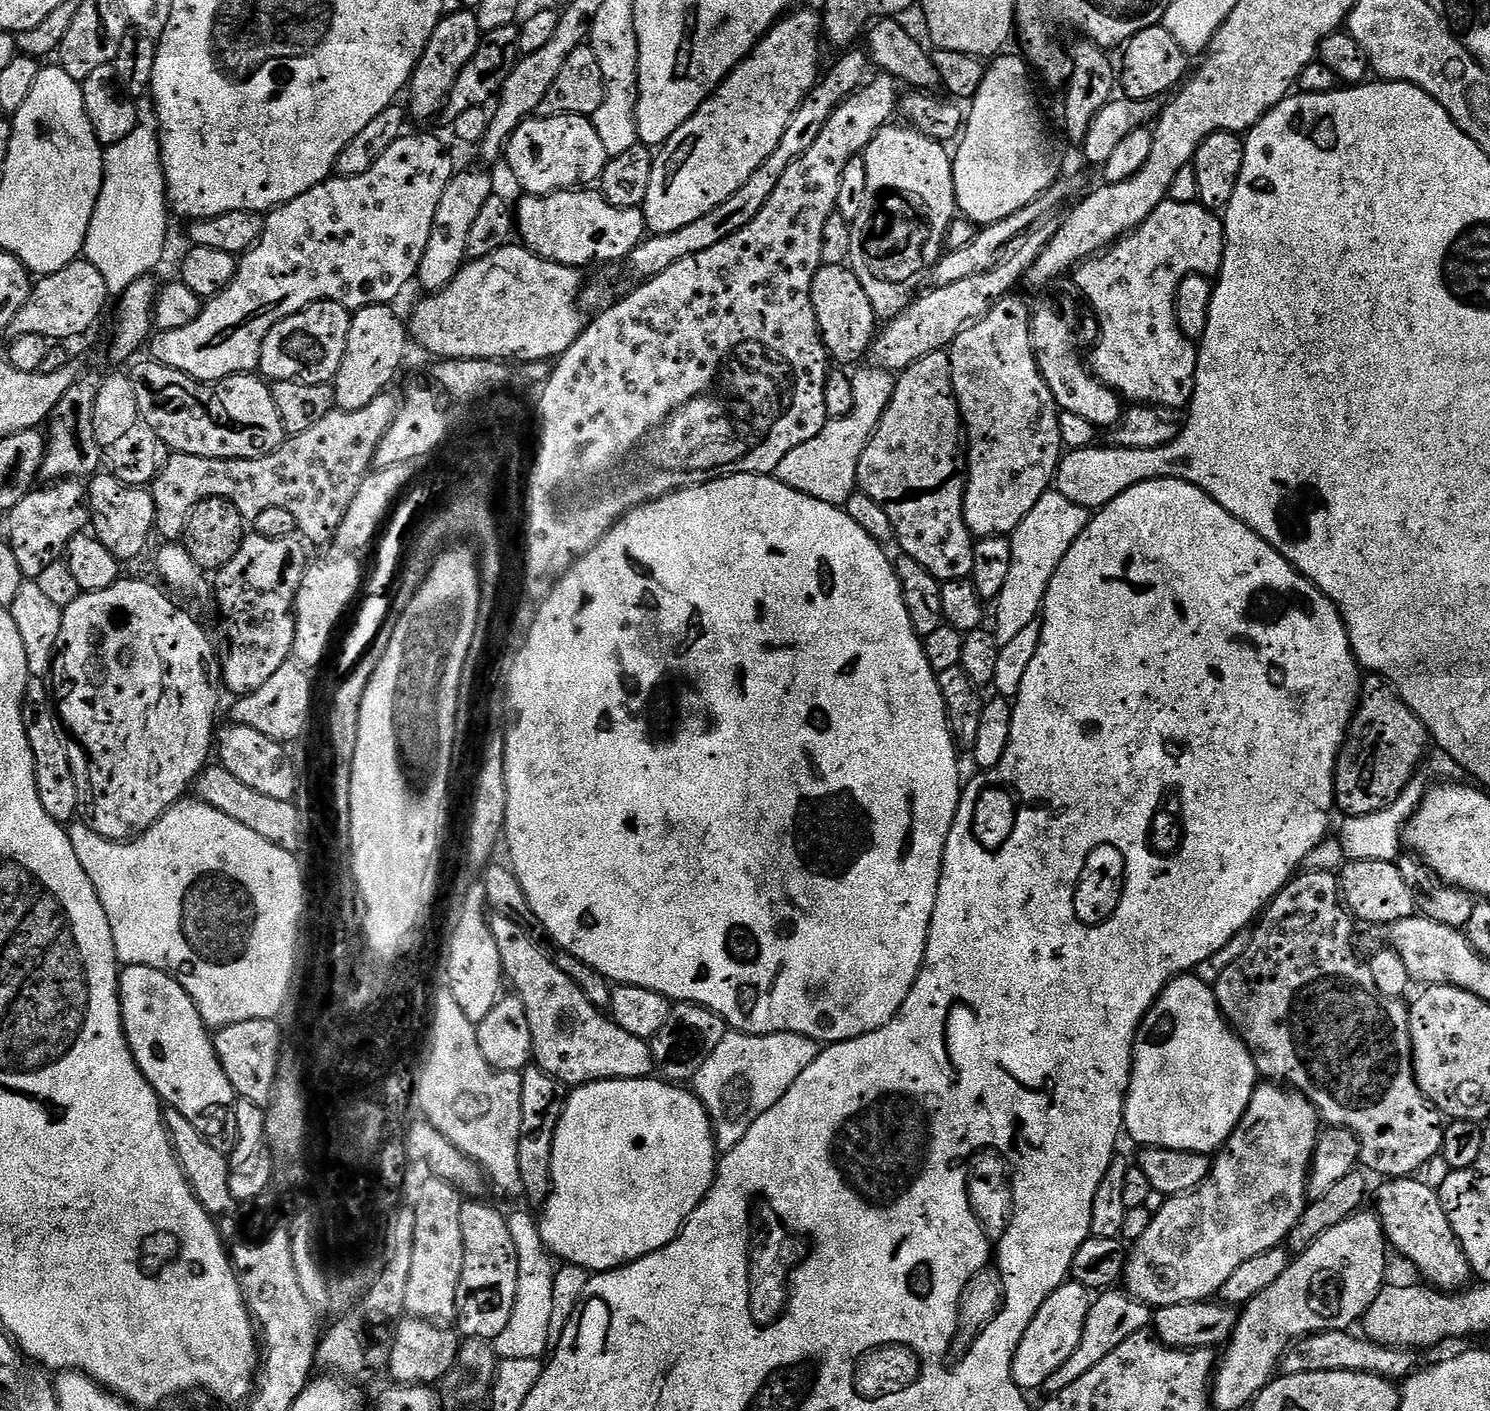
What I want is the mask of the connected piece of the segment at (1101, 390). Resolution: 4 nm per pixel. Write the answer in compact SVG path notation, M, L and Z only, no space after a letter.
M1060 292L1057 296L1048 296L1037 308L1033 307L1030 312L1030 323L1032 326L1032 345L1036 360L1040 363L1040 373L1046 378L1046 386L1056 399L1056 405L1061 412L1079 414L1086 418L1098 430L1111 430L1120 423L1122 419L1122 397L1114 388L1096 379L1095 375L1087 367L1080 365L1080 340L1076 337L1076 300L1068 292Z

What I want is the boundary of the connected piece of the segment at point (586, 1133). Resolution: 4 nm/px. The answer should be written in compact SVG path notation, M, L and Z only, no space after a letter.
M660 1078L642 1080L599 1080L593 1084L582 1084L571 1089L568 1101L564 1103L564 1113L558 1122L558 1130L554 1134L554 1154L552 1155L552 1190L542 1205L538 1223L540 1237L553 1257L559 1258L565 1265L582 1267L589 1274L609 1272L615 1268L623 1268L641 1260L646 1254L654 1254L654 1250L662 1250L680 1232L680 1227L688 1221L690 1214L706 1198L716 1180L718 1167L718 1149L716 1138L712 1135L712 1120L695 1091Z

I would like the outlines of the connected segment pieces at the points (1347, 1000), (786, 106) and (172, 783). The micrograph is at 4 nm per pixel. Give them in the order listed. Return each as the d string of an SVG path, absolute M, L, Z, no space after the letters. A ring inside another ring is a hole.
M1317 868L1301 871L1292 877L1284 889L1270 901L1262 915L1255 921L1251 929L1250 946L1246 946L1242 958L1238 958L1231 966L1222 970L1222 978L1214 985L1216 1001L1223 1012L1225 1020L1234 1029L1237 1036L1244 1041L1252 1061L1256 1064L1257 1073L1265 1081L1279 1082L1284 1086L1291 1086L1295 1091L1301 1092L1305 1098L1316 1107L1321 1121L1328 1122L1332 1112L1336 1115L1335 1127L1344 1128L1353 1132L1360 1143L1359 1163L1369 1173L1377 1172L1380 1178L1412 1178L1417 1175L1419 1168L1424 1168L1432 1159L1440 1156L1440 1147L1444 1141L1446 1120L1442 1113L1422 1094L1416 1076L1412 1072L1412 1043L1410 1042L1410 1022L1408 1021L1408 1004L1403 999L1382 994L1374 983L1374 974L1370 974L1367 963L1356 957L1356 948L1352 939L1356 936L1357 925L1354 917L1344 907L1344 898L1340 891L1340 878L1335 872L1323 872ZM1332 1096L1340 1096L1332 1108Z
M800 11L777 20L731 76L655 153L650 190L646 190L642 205L651 235L682 230L702 214L710 214L726 198L738 194L750 182L750 174L774 154L786 126L790 126L790 118L794 118L822 75L821 13Z
M121 578L114 586L97 592L80 592L67 605L63 605L61 633L56 644L50 673L50 691L54 697L56 713L64 723L62 735L66 750L70 750L70 766L78 782L79 819L87 824L89 832L97 832L104 840L127 842L141 836L168 808L174 807L189 795L197 776L209 763L208 755L214 752L214 733L217 731L216 711L220 708L220 662L217 649L208 641L204 628L188 612L183 612L171 595L163 596L152 584L144 580Z

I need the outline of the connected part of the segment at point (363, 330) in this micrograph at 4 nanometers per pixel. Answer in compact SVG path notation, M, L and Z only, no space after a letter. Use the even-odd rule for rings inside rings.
M368 304L355 309L350 338L346 338L346 354L334 381L339 411L353 412L362 410L362 406L370 406L370 402L382 395L387 389L384 387L395 378L404 360L404 351L410 345L410 332L394 309L386 304Z

